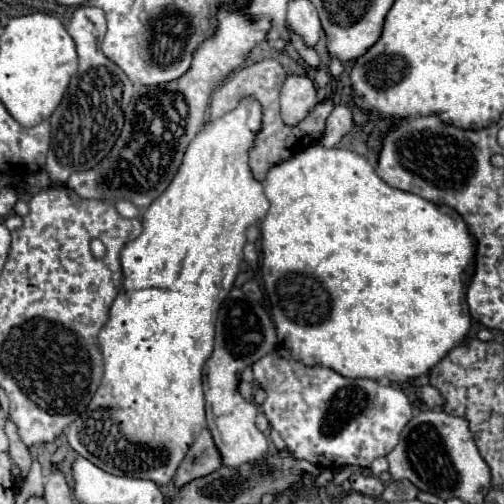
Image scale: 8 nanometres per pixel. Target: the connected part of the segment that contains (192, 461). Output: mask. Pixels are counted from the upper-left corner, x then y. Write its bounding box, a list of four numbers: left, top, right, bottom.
[175,429,221,487]

